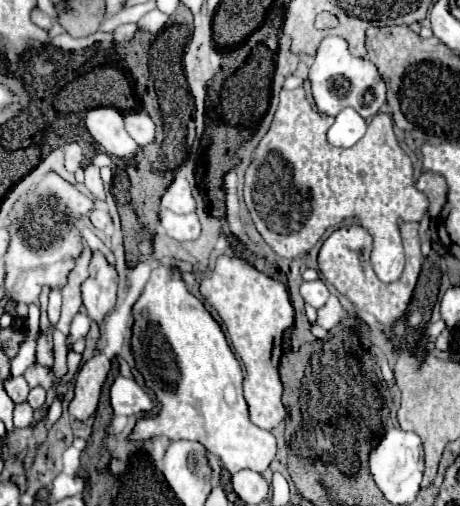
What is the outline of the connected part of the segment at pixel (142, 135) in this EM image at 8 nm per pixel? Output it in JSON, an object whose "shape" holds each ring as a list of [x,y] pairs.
{"shape":[[[138,110],[138,112],[124,112],[124,122],[128,134],[140,144],[146,146],[154,140],[154,122],[148,116],[148,112]]]}

